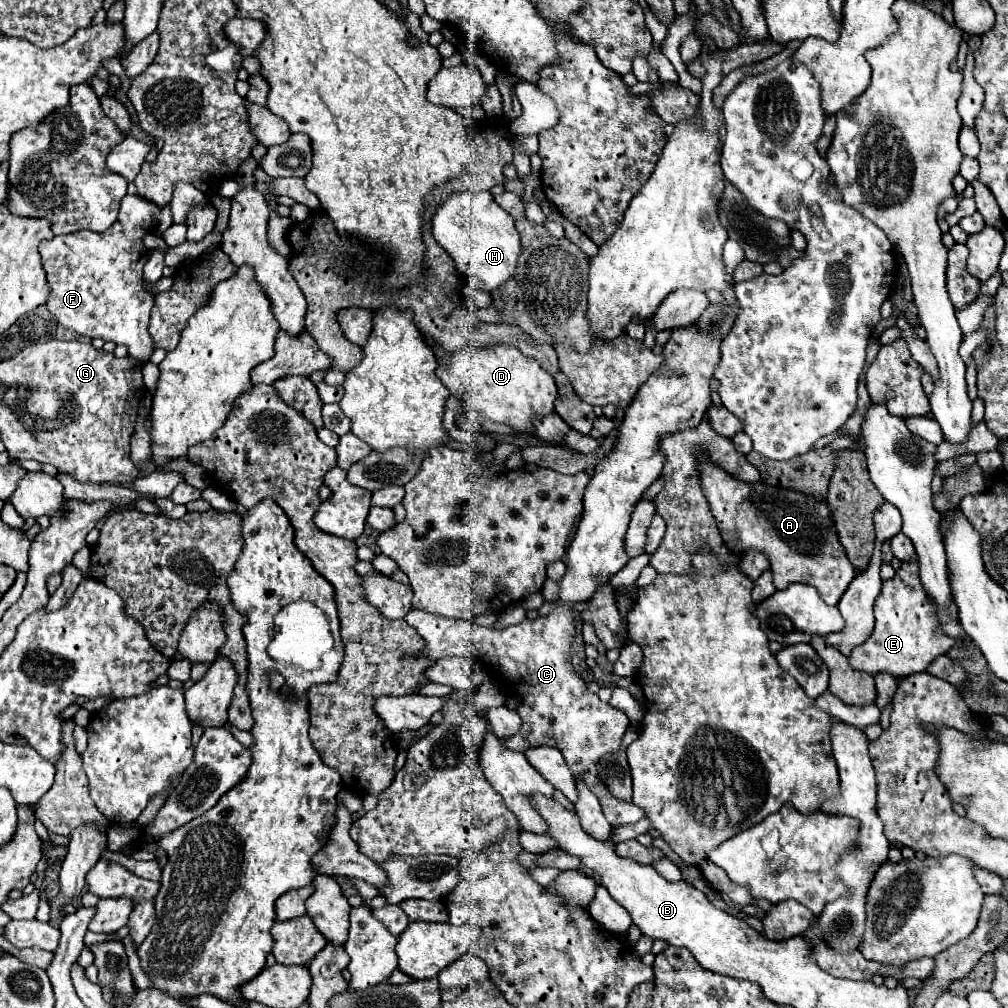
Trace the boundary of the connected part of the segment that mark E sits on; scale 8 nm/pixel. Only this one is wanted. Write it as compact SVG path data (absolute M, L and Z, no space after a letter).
M912 556L910 560L904 560L894 578L884 580L882 584L882 590L874 602L874 632L864 644L852 650L848 658L852 668L868 672L872 676L878 672L890 672L898 678L924 672L934 658L946 654L958 642L942 630L936 612L936 604L930 600L920 582L918 558Z

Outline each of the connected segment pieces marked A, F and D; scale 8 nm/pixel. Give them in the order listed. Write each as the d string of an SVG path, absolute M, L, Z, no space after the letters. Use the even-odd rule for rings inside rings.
M704 452L700 454L696 468L710 512L716 518L720 534L730 550L742 552L756 548L764 552L770 560L776 590L784 590L792 582L802 582L814 586L828 606L838 604L840 596L854 578L854 568L840 546L826 500L816 500L766 482L740 482L718 464L710 462Z
M124 196L118 220L106 232L76 232L72 236L54 236L38 246L42 266L52 288L46 308L58 322L88 338L102 338L104 342L124 344L128 356L138 362L148 362L154 344L148 332L150 310L154 296L140 284L142 266L148 262L148 252L142 244L144 234L154 228L156 204L140 196ZM140 232L140 250L138 250Z
M490 346L476 352L456 350L452 356L452 370L466 386L468 398L464 408L478 412L482 418L506 424L516 432L530 432L536 416L554 412L554 400L558 396L552 376L542 370L536 360L522 356L514 346Z

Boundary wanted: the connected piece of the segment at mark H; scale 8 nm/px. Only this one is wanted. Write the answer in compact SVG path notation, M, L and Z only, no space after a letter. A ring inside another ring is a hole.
M464 190L444 198L432 216L432 236L448 252L456 268L468 278L468 284L478 290L496 290L516 270L520 236L512 216L494 202L490 192Z

